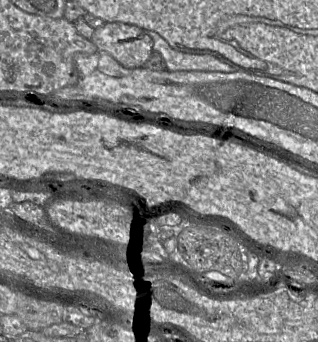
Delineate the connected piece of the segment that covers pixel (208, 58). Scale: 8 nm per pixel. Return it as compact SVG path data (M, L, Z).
M147 30L147 33L153 40L153 50L161 54L161 56L163 57L166 63L166 69L168 71L218 71L218 72L241 71L241 70L235 70L230 64L221 61L220 59L218 59L217 57L211 54L192 54L192 53L178 51L172 48L168 44L168 42L164 38L162 38L157 32Z

